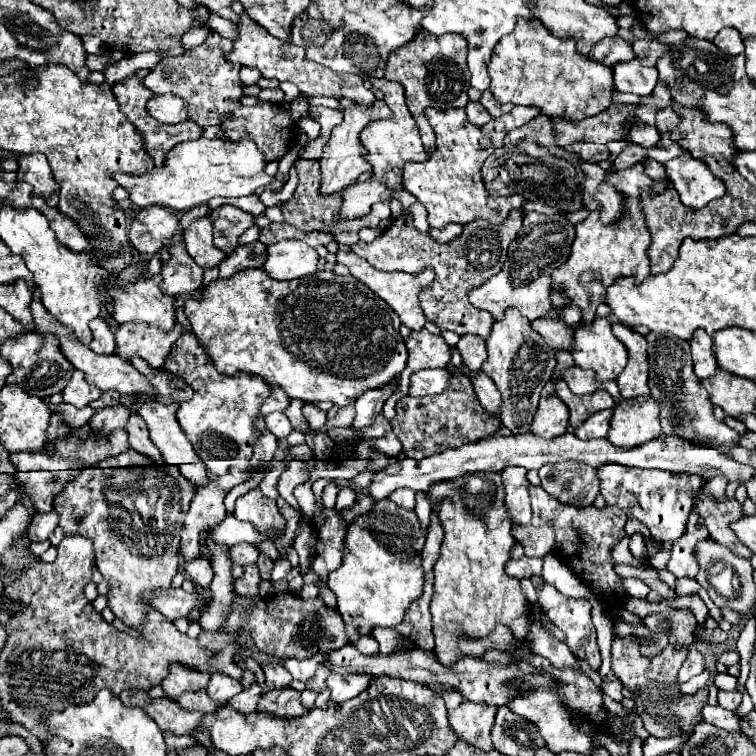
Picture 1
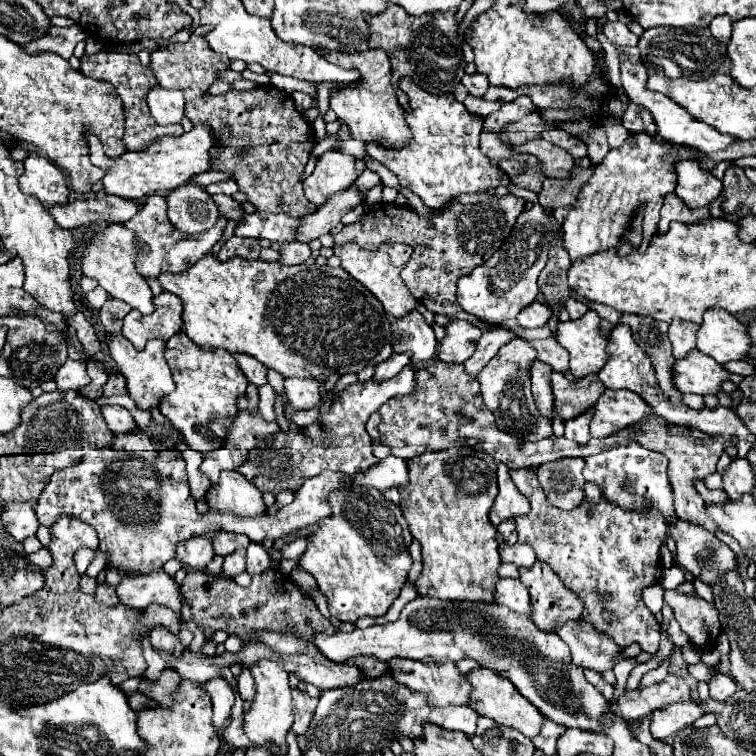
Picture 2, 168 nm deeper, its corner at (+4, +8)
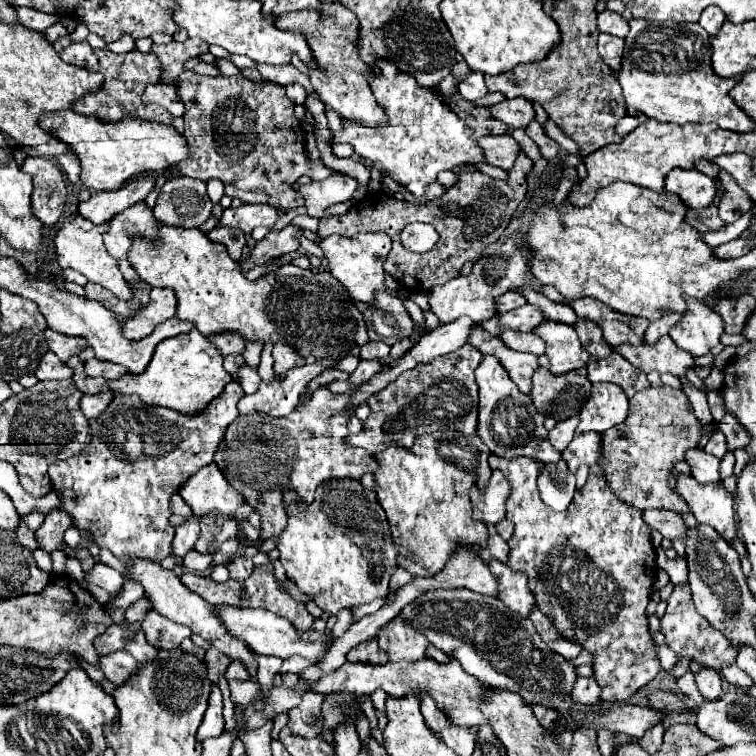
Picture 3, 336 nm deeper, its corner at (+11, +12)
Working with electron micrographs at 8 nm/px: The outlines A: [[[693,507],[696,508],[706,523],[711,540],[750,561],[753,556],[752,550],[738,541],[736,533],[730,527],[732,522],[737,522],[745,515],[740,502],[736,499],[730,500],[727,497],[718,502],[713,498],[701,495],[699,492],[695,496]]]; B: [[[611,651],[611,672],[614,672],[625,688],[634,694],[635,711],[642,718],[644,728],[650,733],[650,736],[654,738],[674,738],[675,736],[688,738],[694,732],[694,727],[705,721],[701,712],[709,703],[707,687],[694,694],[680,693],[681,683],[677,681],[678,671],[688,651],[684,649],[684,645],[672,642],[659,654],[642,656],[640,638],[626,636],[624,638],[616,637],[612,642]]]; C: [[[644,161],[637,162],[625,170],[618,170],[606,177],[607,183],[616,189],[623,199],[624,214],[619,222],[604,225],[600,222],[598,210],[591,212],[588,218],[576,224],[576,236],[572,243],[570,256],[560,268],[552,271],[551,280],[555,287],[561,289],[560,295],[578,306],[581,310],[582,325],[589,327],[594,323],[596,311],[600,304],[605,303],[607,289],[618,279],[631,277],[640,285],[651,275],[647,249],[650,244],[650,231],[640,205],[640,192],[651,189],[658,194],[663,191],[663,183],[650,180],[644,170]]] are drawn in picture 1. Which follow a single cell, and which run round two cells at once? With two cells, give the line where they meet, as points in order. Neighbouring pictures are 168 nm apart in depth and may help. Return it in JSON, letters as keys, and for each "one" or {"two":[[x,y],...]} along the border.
{"A":"one","B":"one","C":"one"}

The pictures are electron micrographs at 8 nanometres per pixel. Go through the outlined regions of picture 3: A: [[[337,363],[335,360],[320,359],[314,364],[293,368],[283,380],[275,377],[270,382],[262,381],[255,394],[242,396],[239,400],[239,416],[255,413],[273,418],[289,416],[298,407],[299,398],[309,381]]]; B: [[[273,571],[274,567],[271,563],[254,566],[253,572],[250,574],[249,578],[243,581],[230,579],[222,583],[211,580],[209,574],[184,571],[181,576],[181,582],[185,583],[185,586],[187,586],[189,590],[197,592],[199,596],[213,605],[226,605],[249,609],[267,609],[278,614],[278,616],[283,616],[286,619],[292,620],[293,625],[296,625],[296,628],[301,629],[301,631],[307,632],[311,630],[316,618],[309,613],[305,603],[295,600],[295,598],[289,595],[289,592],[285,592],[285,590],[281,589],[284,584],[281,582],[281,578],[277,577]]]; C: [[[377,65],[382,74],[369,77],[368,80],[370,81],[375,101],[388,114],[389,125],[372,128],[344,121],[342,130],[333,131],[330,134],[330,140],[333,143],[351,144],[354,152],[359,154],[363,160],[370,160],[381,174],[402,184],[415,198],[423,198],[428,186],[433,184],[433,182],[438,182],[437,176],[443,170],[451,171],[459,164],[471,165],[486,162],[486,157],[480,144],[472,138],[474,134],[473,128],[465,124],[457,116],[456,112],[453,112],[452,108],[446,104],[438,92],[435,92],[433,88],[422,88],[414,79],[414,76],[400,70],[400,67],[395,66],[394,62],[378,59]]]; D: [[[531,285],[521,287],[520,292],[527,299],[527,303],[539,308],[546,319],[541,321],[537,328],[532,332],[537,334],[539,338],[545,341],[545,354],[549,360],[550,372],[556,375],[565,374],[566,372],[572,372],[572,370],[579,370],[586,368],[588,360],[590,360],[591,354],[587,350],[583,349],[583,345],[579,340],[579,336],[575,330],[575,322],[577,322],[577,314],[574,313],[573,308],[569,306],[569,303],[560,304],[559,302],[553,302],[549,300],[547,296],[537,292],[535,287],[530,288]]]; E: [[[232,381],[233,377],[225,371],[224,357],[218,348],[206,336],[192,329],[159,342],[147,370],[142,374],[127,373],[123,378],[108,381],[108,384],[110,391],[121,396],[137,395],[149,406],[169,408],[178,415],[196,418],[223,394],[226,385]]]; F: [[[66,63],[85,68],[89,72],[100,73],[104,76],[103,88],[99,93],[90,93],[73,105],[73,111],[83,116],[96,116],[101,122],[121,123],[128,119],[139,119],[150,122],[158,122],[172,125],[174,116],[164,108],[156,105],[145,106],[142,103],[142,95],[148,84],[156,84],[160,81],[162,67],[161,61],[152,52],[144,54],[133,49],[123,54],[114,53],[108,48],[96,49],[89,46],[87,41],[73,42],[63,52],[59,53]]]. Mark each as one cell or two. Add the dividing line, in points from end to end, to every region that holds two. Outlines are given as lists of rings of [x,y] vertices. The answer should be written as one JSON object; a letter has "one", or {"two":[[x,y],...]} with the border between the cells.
{"A":"one","B":"one","C":"one","D":{"two":[[546,319],[560,321],[573,325]]},"E":"one","F":"one"}

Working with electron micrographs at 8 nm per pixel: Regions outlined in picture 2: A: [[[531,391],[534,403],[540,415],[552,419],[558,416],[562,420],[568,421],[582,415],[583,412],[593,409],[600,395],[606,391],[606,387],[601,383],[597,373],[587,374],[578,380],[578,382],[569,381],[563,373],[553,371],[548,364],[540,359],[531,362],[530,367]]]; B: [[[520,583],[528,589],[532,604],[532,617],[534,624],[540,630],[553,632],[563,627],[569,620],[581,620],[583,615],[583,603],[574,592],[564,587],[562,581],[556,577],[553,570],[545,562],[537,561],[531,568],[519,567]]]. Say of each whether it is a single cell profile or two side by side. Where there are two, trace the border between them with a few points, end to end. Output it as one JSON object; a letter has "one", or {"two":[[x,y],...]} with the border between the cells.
{"A":{"two":[[553,371],[549,375],[549,381],[553,397],[553,412],[556,415]]},"B":"one"}

